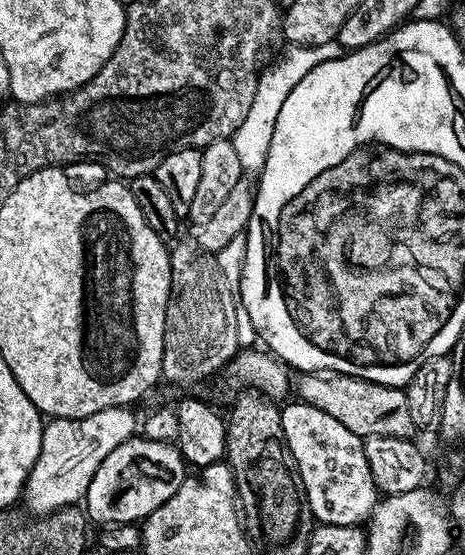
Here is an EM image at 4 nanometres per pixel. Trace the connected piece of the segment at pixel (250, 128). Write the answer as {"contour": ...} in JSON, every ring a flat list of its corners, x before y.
{"contour":[[337,43,321,45,315,49,290,47,287,50,286,58,283,61,276,62,267,73,265,70,259,76,252,107,248,107,248,115,240,123,240,127,234,131,232,140,243,170,260,171,264,167,268,147,272,143,272,131,276,131,276,119,280,119,280,107,284,107,284,99,292,95,292,87,296,87,296,83,300,83,300,79,304,79,304,75,308,75,312,67,341,57,344,52,342,46]]}

